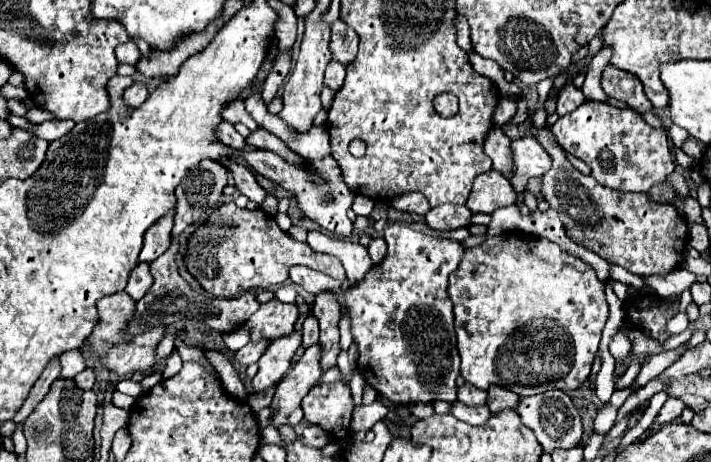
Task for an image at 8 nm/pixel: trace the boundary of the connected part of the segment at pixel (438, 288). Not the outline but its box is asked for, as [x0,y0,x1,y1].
[290,223,466,403]

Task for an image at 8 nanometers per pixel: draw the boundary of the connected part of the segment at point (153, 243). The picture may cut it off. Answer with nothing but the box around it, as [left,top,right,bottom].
[140,211,174,263]

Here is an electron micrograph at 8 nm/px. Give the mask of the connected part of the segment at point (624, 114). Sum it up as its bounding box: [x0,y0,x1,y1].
[552,101,674,191]

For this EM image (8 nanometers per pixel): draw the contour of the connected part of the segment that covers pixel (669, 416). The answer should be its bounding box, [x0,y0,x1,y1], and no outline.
[636,397,686,443]

